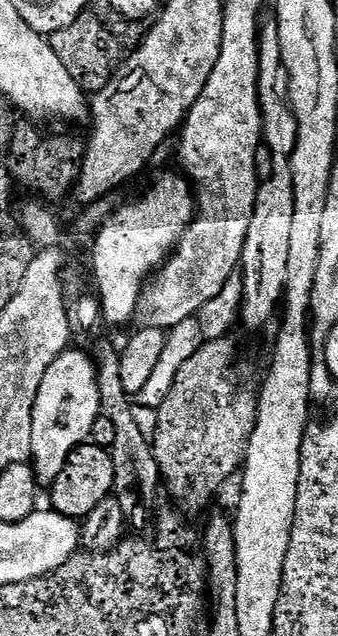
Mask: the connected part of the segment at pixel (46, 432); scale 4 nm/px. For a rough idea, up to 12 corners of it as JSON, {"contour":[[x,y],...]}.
{"contour":[[75,348],[42,376],[30,465],[51,484],[100,415],[96,364]]}

